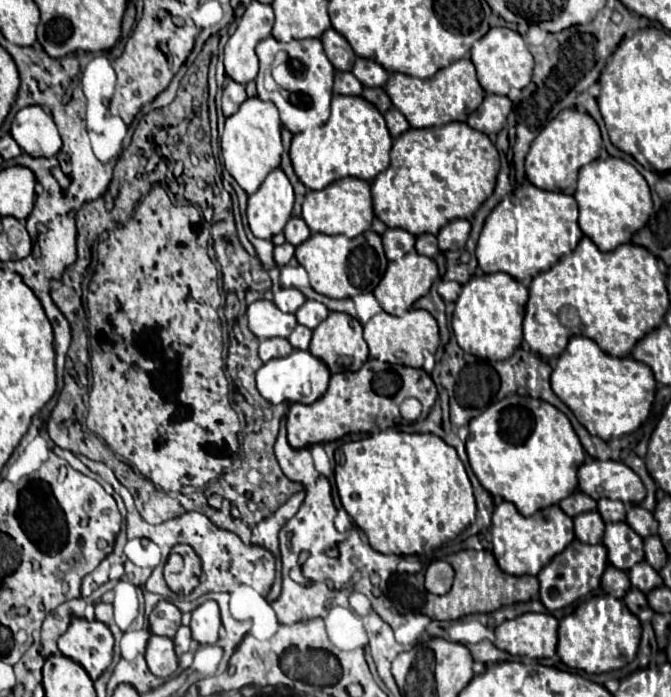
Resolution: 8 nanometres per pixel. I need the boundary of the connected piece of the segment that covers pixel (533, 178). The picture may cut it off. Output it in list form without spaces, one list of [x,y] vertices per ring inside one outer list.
[[[563,109],[551,123],[547,123],[547,127],[531,143],[531,151],[528,152],[525,160],[526,178],[539,189],[561,191],[561,193],[573,195],[579,169],[583,165],[595,161],[599,157],[599,151],[601,151],[601,131],[599,131],[599,125],[595,123],[595,119],[589,113],[579,113],[577,109]]]

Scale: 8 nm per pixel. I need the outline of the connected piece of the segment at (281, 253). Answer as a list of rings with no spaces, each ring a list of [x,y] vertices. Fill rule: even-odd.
[[[291,243],[277,245],[277,247],[275,247],[275,263],[277,263],[277,265],[285,265],[285,263],[289,263],[291,257],[293,257],[293,253],[295,253],[295,247],[293,247]]]

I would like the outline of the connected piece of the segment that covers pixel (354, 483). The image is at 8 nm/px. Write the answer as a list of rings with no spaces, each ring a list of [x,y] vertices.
[[[381,431],[359,441],[349,441],[335,451],[335,483],[351,521],[367,535],[371,547],[379,553],[423,555],[455,539],[475,521],[475,497],[455,447],[433,433]]]

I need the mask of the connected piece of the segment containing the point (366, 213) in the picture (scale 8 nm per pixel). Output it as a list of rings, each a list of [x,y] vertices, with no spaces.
[[[343,177],[327,185],[323,191],[307,191],[303,201],[303,219],[313,233],[357,237],[359,233],[371,227],[371,219],[373,219],[369,183],[357,177]]]

